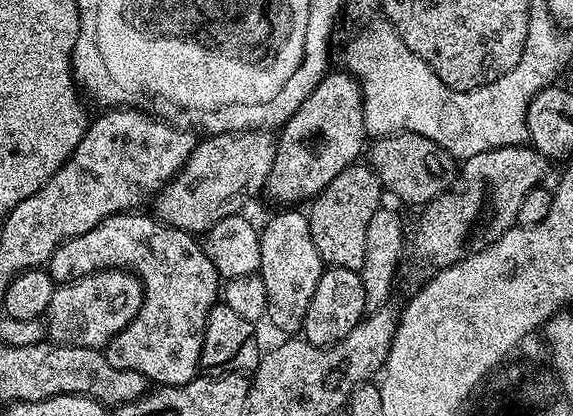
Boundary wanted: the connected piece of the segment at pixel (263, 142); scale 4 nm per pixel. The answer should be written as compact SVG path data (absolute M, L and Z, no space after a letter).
M266 129L216 133L200 140L179 174L154 198L154 216L192 235L206 234L221 219L236 216L250 197L264 192L269 171L273 171L276 140L276 134Z

